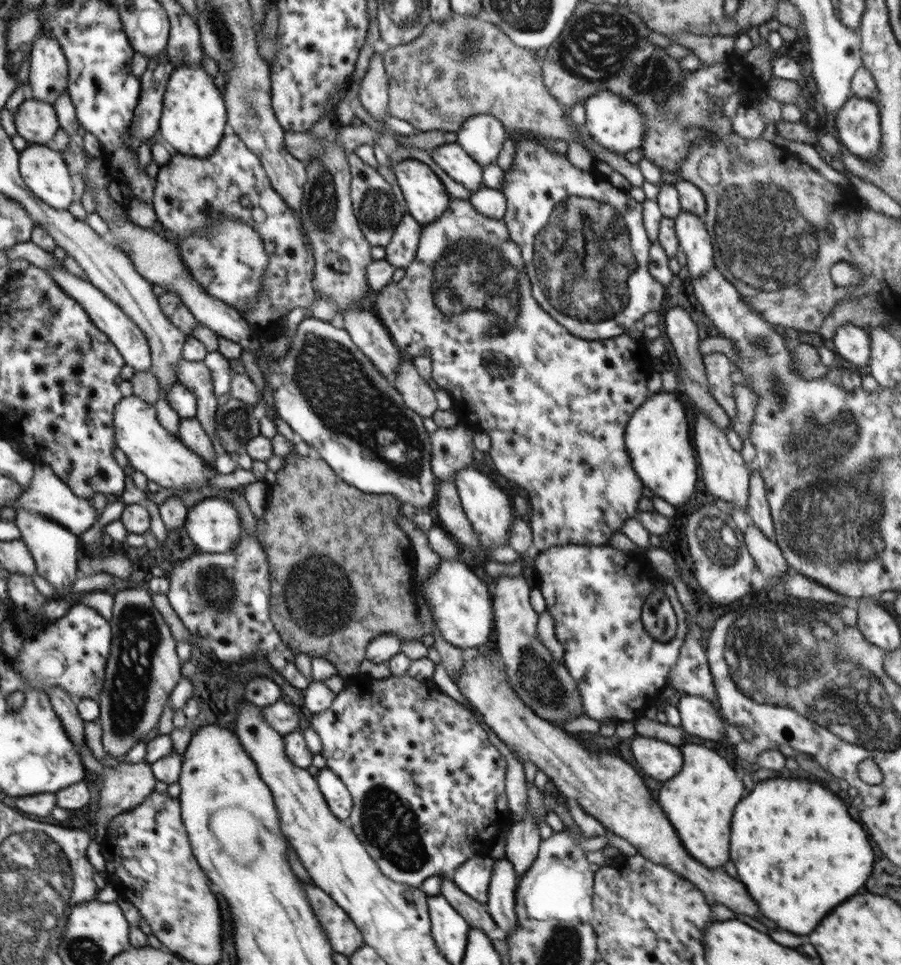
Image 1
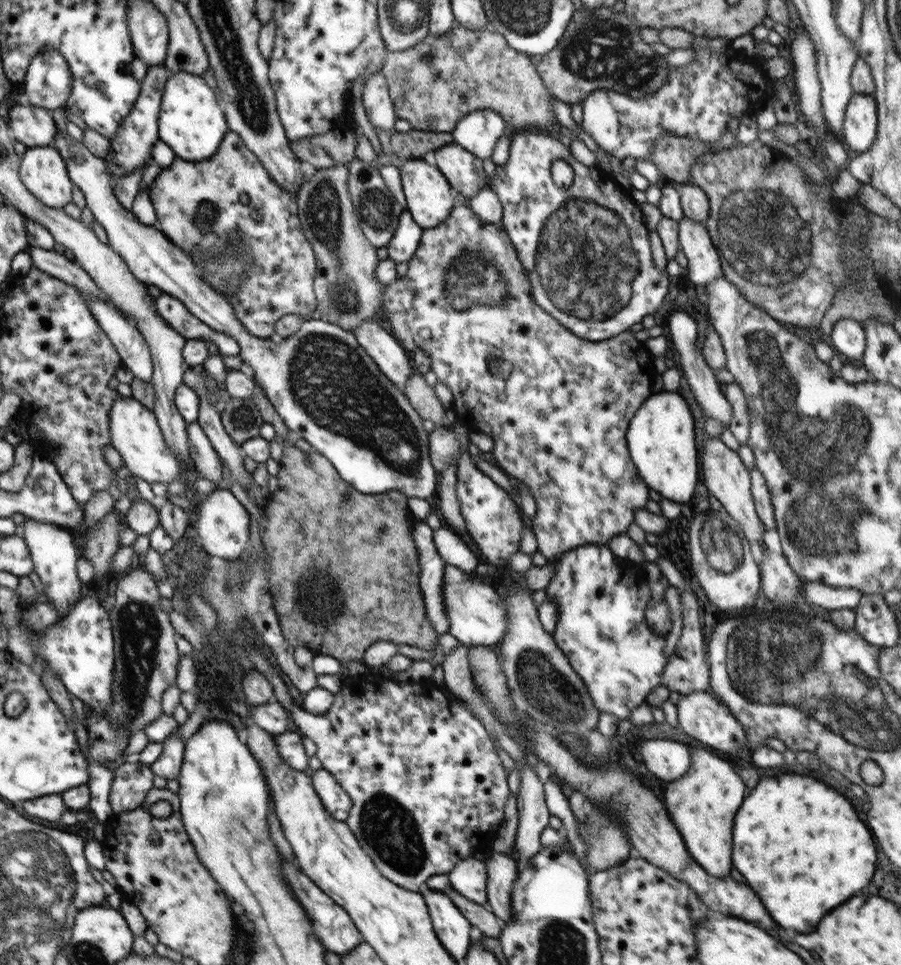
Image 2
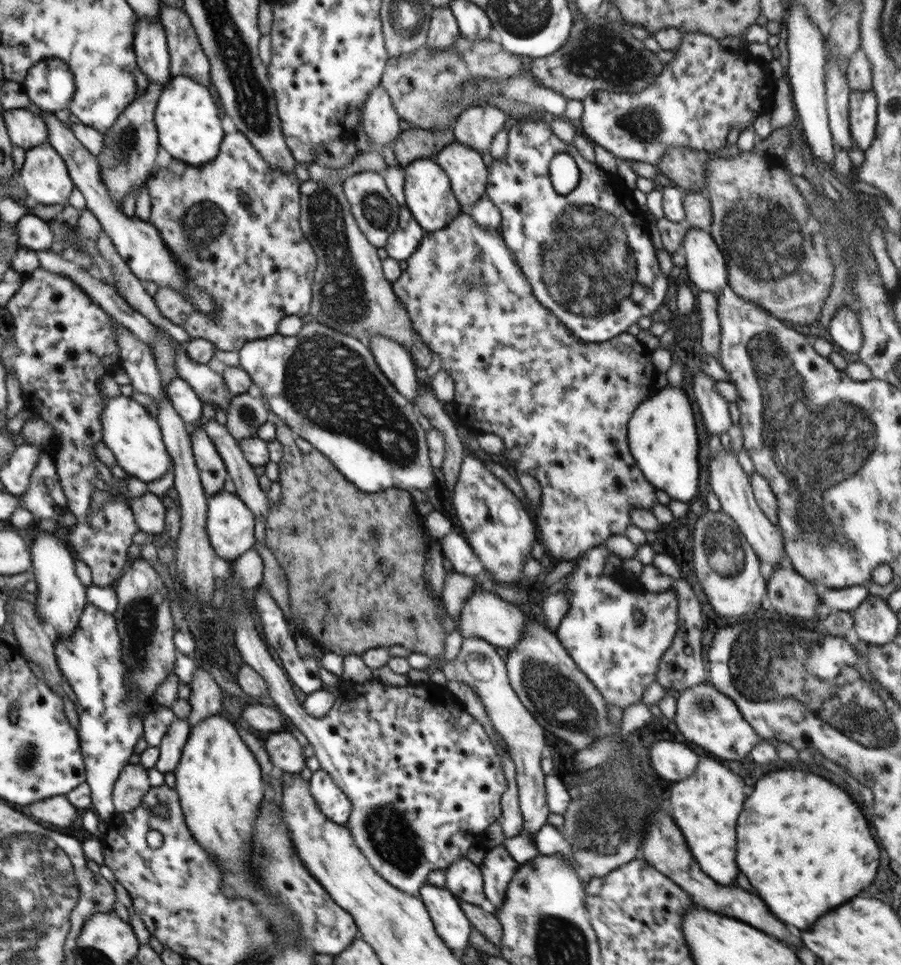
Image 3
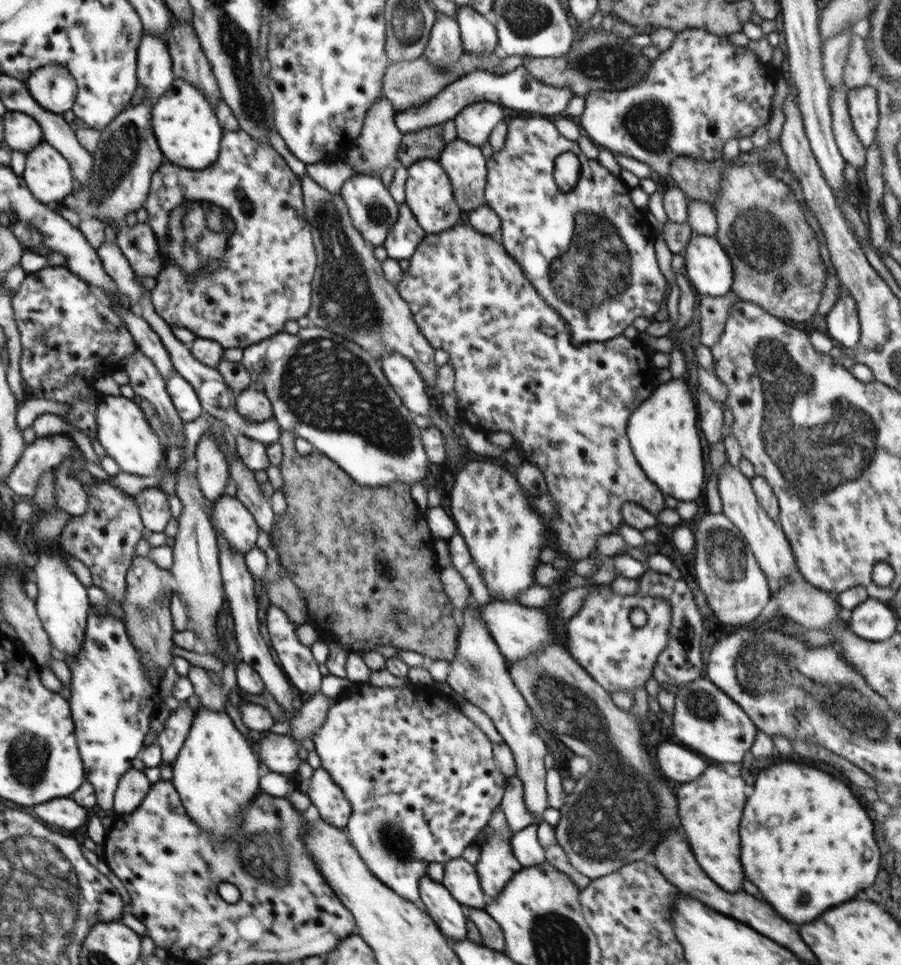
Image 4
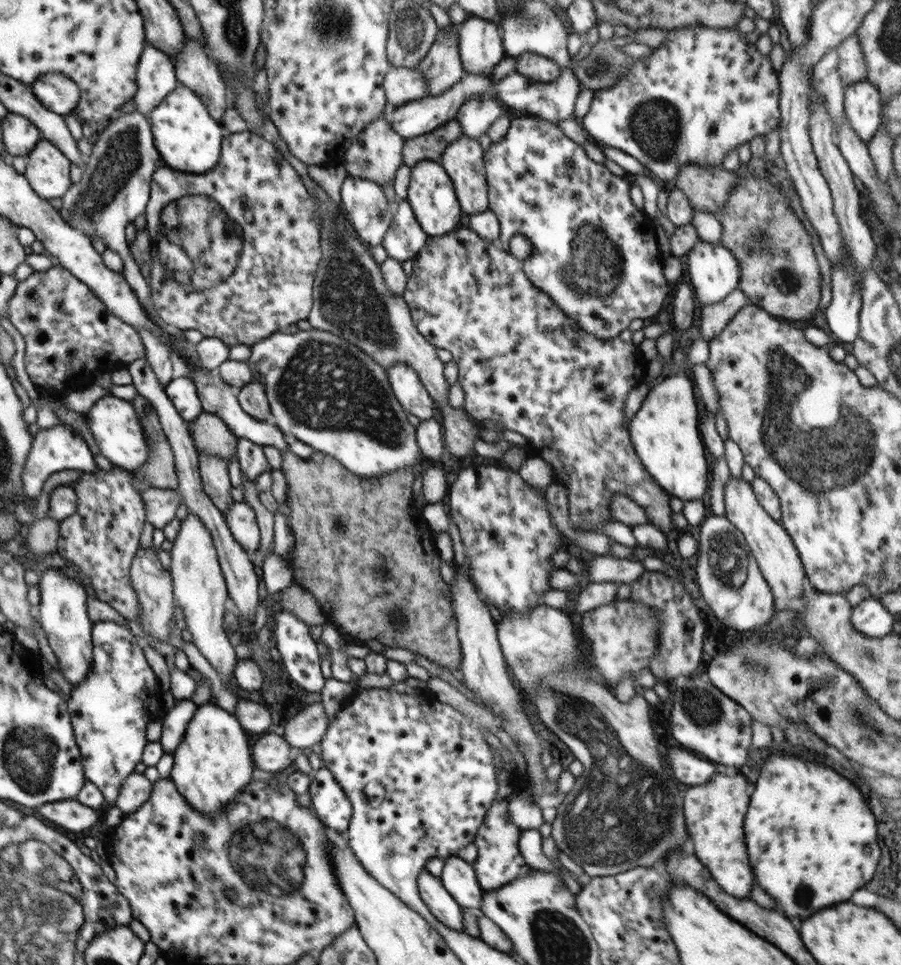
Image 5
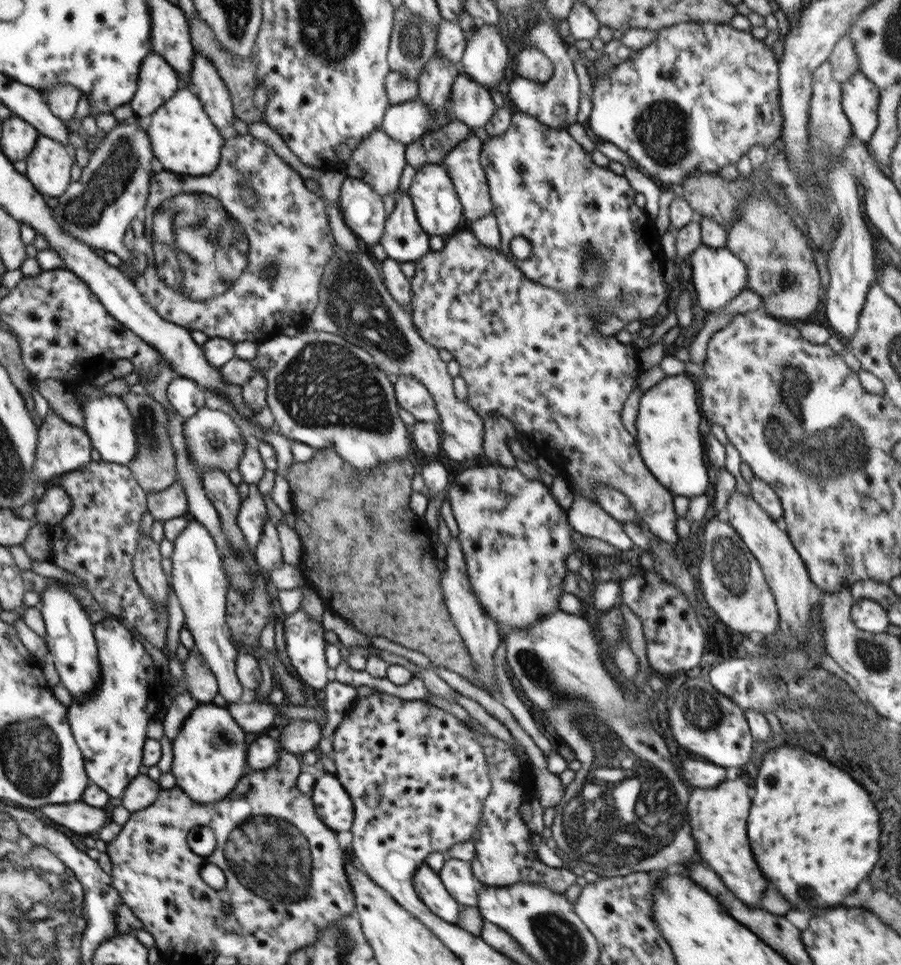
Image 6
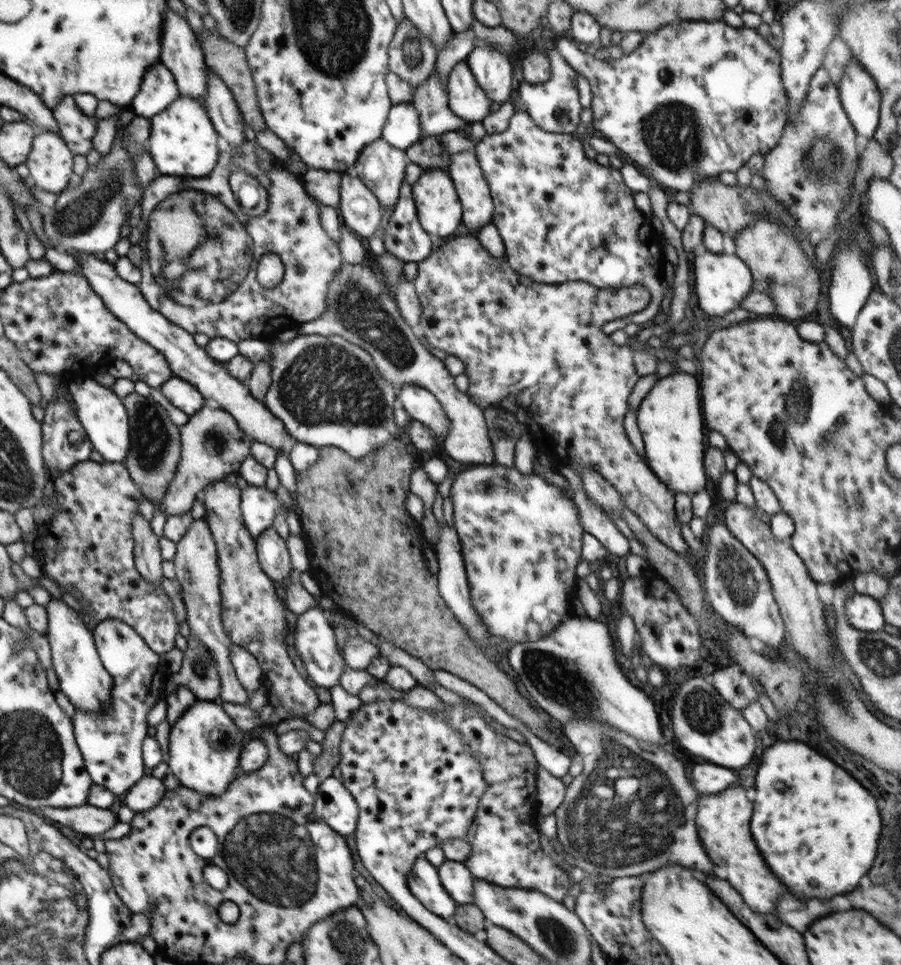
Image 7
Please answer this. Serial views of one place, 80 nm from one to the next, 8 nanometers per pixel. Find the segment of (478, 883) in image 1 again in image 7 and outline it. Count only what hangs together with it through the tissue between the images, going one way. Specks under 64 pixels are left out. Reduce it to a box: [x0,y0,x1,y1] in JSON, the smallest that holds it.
[437,861,474,904]

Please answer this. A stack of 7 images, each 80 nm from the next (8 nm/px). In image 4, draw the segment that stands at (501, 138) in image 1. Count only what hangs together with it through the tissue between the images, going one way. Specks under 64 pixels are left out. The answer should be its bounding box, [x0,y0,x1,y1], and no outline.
[453,101,504,148]

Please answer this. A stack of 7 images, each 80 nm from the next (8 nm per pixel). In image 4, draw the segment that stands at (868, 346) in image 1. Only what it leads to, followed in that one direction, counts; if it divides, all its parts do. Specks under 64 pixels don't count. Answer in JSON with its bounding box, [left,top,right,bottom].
[826,288,860,350]

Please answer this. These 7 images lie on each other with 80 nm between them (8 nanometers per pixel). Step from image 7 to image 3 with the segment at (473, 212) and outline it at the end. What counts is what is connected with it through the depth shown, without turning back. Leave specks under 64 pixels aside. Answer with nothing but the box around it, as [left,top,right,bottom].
[433,141,488,210]

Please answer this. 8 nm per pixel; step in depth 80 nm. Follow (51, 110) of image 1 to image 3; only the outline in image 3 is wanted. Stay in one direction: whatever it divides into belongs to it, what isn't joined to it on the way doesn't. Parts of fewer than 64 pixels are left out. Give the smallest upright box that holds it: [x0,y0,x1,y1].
[2,108,49,151]

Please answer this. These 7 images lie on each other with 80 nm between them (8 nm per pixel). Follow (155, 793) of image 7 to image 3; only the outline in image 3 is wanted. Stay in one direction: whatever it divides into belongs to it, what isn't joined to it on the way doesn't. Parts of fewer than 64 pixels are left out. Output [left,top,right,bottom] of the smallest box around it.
[113,764,150,814]

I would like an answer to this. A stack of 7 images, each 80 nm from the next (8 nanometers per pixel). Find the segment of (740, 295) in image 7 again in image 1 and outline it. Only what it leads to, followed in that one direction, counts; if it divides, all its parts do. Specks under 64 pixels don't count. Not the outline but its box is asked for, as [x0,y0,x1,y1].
[675,210,715,280]

